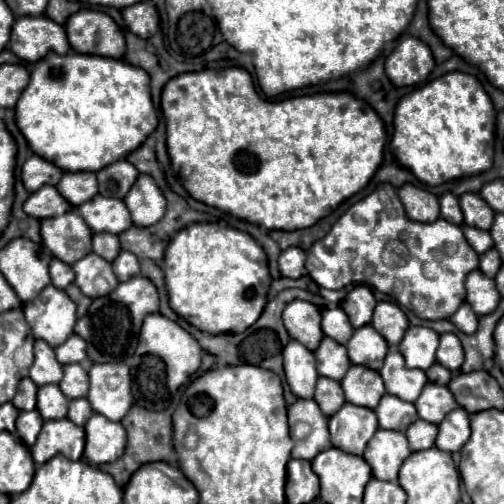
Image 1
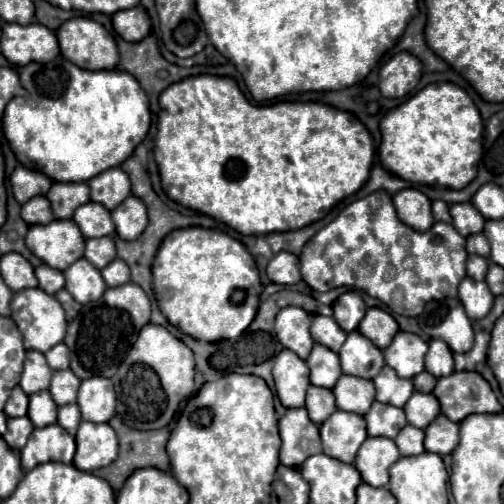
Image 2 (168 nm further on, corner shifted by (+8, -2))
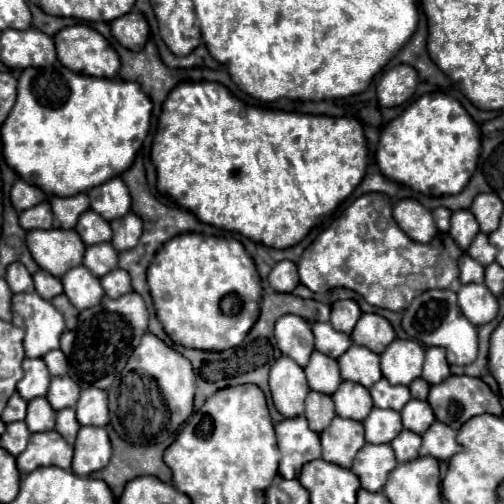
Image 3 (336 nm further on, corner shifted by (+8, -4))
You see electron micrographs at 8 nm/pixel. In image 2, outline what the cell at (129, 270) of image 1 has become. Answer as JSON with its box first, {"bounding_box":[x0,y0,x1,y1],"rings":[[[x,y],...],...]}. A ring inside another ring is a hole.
{"bounding_box":[102,258,130,288],"rings":[[[116,258],[102,270],[102,278],[108,288],[116,288],[120,284],[130,282],[130,272],[128,272],[128,266]]]}

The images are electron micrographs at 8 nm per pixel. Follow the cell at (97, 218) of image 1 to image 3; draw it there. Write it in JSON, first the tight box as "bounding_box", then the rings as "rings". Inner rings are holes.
{"bounding_box":[76,210,112,246],"rings":[[[86,210],[80,216],[80,220],[76,224],[76,232],[80,234],[80,238],[84,240],[86,246],[92,246],[96,242],[110,242],[110,238],[112,238],[110,224],[94,210]]]}

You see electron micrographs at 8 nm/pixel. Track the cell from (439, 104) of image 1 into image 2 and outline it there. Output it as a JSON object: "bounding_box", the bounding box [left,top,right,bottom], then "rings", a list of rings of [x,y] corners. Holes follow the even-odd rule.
{"bounding_box":[378,82,482,190],"rings":[[[438,82],[422,88],[414,96],[410,96],[400,106],[392,108],[380,122],[382,142],[378,148],[380,162],[384,170],[400,176],[402,180],[414,184],[428,184],[428,186],[446,186],[452,190],[462,190],[466,184],[476,178],[478,163],[482,159],[482,118],[478,108],[474,106],[472,98],[456,84]]]}

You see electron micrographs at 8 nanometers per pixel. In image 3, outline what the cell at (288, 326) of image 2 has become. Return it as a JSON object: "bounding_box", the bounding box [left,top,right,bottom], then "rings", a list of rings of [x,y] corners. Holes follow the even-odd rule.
{"bounding_box":[274,314,314,366],"rings":[[[284,314],[276,322],[274,336],[282,354],[290,356],[300,366],[308,364],[308,358],[314,350],[314,336],[310,324],[304,318],[296,314]]]}

